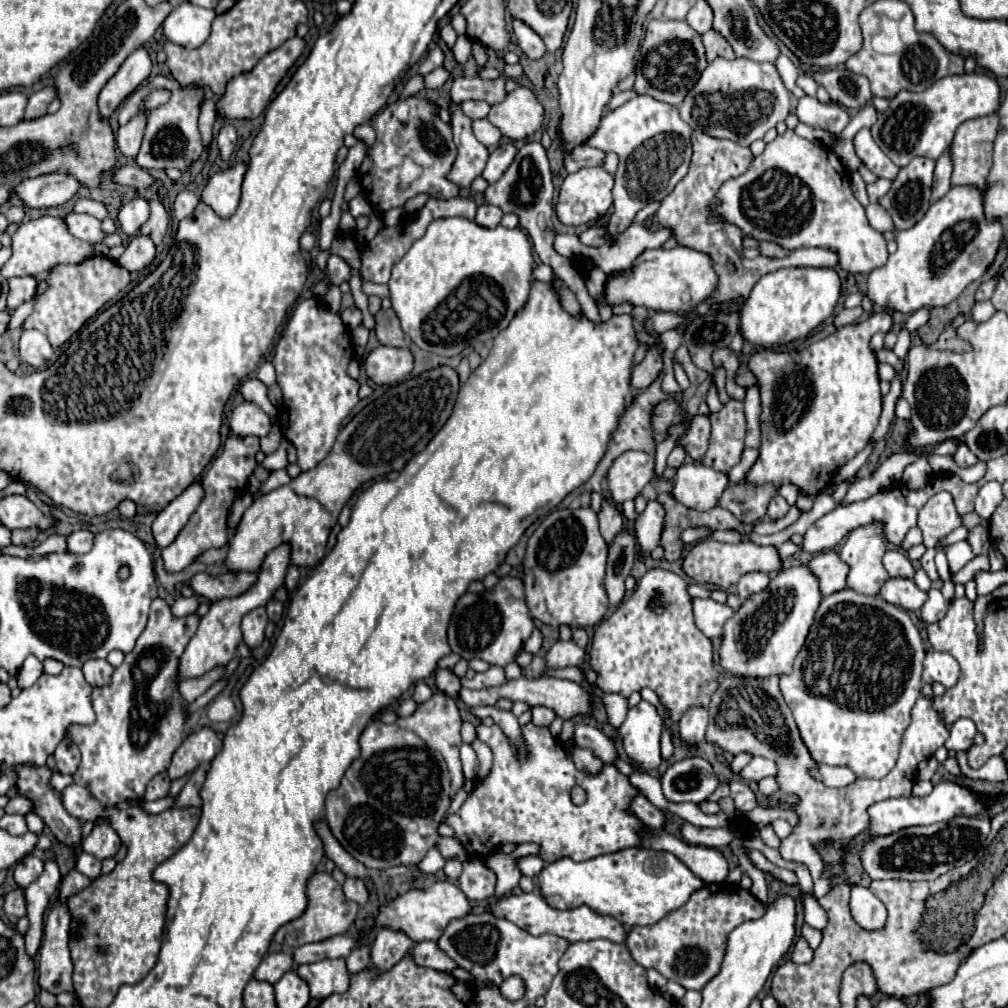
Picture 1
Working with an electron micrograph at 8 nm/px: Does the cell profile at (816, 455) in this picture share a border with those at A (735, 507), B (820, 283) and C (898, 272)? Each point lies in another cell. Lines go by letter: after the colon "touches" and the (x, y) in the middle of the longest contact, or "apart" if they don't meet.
A: touches (760, 485)
B: touches (772, 347)
C: touches (884, 308)

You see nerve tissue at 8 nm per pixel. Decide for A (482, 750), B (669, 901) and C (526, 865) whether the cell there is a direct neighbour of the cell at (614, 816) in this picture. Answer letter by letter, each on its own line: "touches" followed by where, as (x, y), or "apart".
A: touches (492, 756)
B: touches (595, 856)
C: touches (541, 859)

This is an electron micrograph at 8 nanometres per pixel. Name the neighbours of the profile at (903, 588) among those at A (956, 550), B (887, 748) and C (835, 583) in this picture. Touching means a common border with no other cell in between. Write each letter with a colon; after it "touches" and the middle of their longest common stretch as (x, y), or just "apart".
A: apart
B: touches (893, 603)
C: apart

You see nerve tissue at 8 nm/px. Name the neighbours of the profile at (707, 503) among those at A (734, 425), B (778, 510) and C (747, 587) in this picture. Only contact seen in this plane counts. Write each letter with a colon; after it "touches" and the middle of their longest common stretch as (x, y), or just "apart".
A: touches (712, 467)
B: apart
C: apart

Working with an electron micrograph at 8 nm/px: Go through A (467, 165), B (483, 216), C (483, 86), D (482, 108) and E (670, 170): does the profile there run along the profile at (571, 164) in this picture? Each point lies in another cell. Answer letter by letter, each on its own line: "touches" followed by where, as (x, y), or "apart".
A: apart
B: apart
C: apart
D: apart
E: touches (596, 147)

